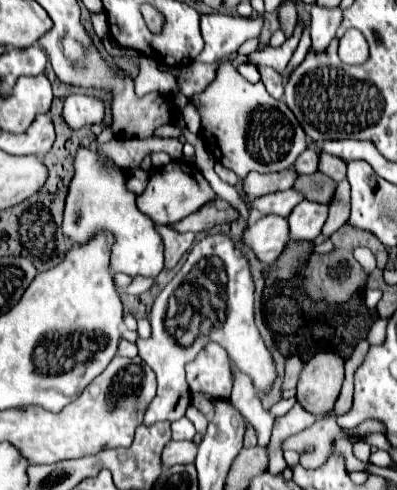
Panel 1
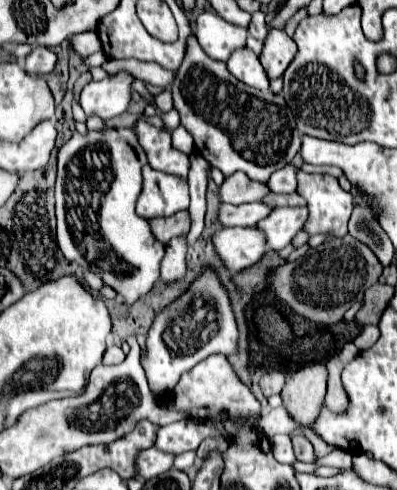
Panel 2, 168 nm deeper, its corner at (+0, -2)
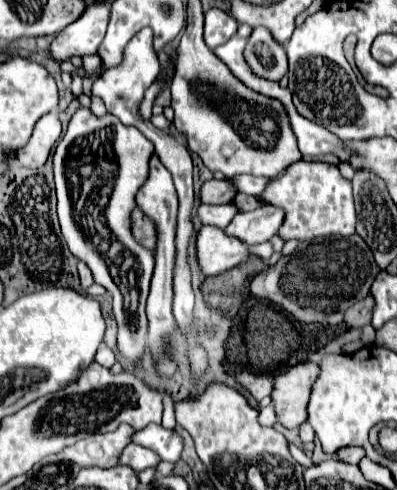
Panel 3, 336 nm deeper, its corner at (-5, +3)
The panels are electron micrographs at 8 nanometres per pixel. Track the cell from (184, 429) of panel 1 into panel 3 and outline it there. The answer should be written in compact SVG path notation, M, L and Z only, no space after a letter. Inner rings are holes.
M148 425L146 429L138 431L132 439L138 445L144 445L152 451L156 451L162 461L178 461L184 451L184 439L170 429L164 429L162 425Z

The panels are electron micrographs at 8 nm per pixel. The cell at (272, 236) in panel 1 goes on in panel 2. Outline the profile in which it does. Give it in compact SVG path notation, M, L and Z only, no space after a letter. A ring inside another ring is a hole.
M223 228L213 234L213 246L227 270L241 272L261 260L267 246L263 234L251 228Z

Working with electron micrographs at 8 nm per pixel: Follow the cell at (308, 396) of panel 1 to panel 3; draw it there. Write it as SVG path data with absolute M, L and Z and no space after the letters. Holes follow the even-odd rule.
M306 361L276 377L272 401L278 421L286 429L296 429L308 419L308 397L312 393L312 381L316 381L316 375L320 375L318 363Z

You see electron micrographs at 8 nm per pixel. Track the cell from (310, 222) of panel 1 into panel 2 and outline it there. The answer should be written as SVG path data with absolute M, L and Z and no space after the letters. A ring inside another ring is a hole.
M275 208L267 218L257 222L257 228L265 234L271 250L281 250L291 244L291 238L303 228L305 220L307 208Z

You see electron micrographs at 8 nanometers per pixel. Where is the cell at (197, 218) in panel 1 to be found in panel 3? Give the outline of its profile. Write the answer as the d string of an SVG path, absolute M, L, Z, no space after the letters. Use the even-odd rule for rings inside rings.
M134 209L132 213L132 231L134 237L140 245L144 245L146 249L156 249L156 241L158 241L158 231L156 231L156 223L144 215L140 209Z

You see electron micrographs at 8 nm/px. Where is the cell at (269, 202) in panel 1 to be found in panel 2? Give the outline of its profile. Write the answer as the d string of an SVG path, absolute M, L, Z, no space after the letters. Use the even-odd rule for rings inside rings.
M253 202L253 204L239 204L239 206L219 206L217 220L221 226L255 226L259 218L265 218L273 208L267 208L263 202Z

